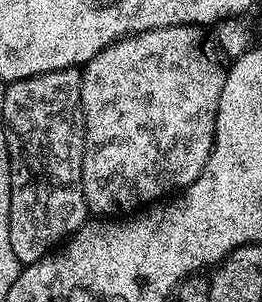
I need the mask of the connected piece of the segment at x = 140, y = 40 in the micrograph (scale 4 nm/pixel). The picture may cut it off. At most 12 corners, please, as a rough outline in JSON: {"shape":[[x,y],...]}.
{"shape":[[191,24],[80,69],[90,213],[180,193],[227,72]]}

